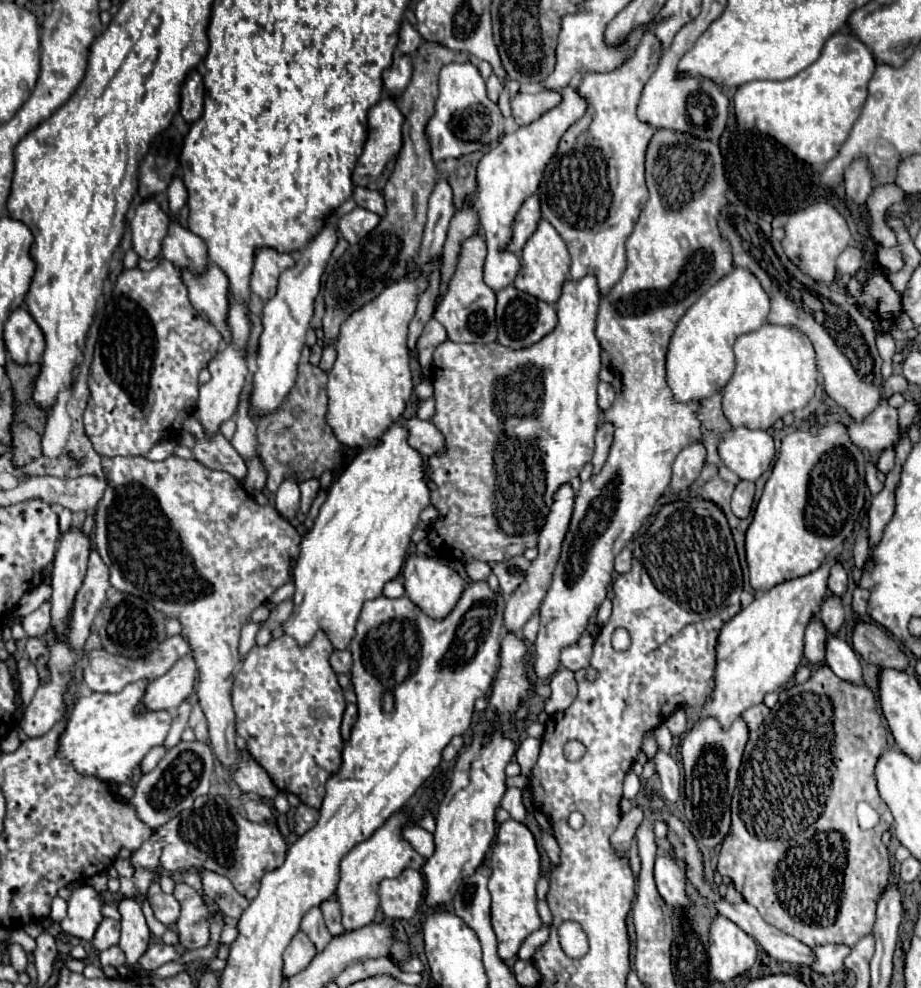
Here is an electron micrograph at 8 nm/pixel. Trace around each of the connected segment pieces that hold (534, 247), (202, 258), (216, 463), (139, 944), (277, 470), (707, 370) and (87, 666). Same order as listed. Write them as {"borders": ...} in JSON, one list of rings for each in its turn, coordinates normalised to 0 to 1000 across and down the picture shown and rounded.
{"borders":[[[[594,222],[585,224],[583,234],[570,246],[570,250],[566,254],[566,266],[568,266],[568,272],[564,274],[564,278],[559,282],[559,290],[587,305],[603,307],[609,301],[609,286],[618,280],[620,260],[613,250],[613,244],[609,242],[609,238],[603,234],[603,230]]],[[[186,224],[183,228],[183,236],[177,242],[177,260],[190,270],[205,270],[212,276],[225,270],[223,244],[201,232],[194,224]]],[[[210,420],[199,428],[199,436],[207,438],[212,442],[212,450],[207,456],[210,456],[210,463],[218,471],[233,475],[233,477],[246,477],[257,487],[266,485],[268,471],[266,471],[264,463],[255,456],[255,452],[240,438],[225,442],[218,428]]],[[[134,910],[129,914],[129,926],[131,926],[131,952],[129,959],[134,961],[138,969],[138,977],[147,977],[149,971],[160,963],[164,942],[157,934],[153,916],[147,910]]],[[[333,367],[325,369],[325,382],[305,414],[279,426],[279,461],[290,473],[290,497],[299,499],[309,485],[342,485],[351,477],[362,477],[372,465],[372,452],[353,426],[355,418],[355,376]]],[[[796,272],[759,301],[737,323],[724,355],[724,388],[735,408],[763,406],[781,398],[796,380],[798,341],[822,335],[835,319],[835,301],[820,278]]],[[[188,643],[186,647],[179,647],[179,651],[175,651],[175,655],[168,655],[157,667],[147,667],[147,665],[131,665],[131,663],[118,663],[116,659],[99,659],[97,663],[92,663],[90,669],[90,683],[92,689],[97,693],[99,699],[105,701],[127,701],[131,699],[138,691],[147,691],[151,687],[157,689],[166,689],[173,687],[175,683],[179,683],[179,679],[183,679],[183,675],[188,675],[188,671],[192,671],[192,667],[201,665],[205,661],[205,651],[197,645],[197,643]]]]}

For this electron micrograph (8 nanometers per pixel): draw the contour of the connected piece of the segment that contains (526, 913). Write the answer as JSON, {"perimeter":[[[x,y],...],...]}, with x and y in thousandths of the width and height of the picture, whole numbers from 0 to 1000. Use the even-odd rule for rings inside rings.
{"perimeter":[[[550,831],[540,841],[540,855],[533,859],[535,886],[531,890],[531,904],[535,908],[533,934],[542,952],[542,969],[546,973],[557,973],[568,952],[587,938],[583,924],[581,896],[587,888],[587,865],[583,851],[572,835],[564,831]]]}

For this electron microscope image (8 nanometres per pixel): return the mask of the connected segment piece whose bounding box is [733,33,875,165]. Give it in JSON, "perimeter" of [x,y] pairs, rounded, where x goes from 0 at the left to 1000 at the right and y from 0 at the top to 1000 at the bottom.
{"perimeter":[[[924,33],[902,35],[891,58],[852,82],[815,82],[796,98],[800,124],[811,133],[831,135],[878,167],[900,165],[917,145],[941,100],[941,84],[950,72],[948,54]]]}

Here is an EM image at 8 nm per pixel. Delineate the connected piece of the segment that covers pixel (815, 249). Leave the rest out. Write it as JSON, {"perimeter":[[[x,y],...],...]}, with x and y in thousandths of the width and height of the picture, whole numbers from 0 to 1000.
{"perimeter":[[[890,200],[876,212],[869,212],[856,218],[851,229],[852,242],[848,244],[855,260],[859,264],[870,264],[870,272],[881,280],[887,282],[887,286],[896,286],[902,290],[909,280],[907,262],[922,250],[924,234],[920,230],[920,224],[915,218],[909,216],[909,212],[902,207],[898,200]]]}

